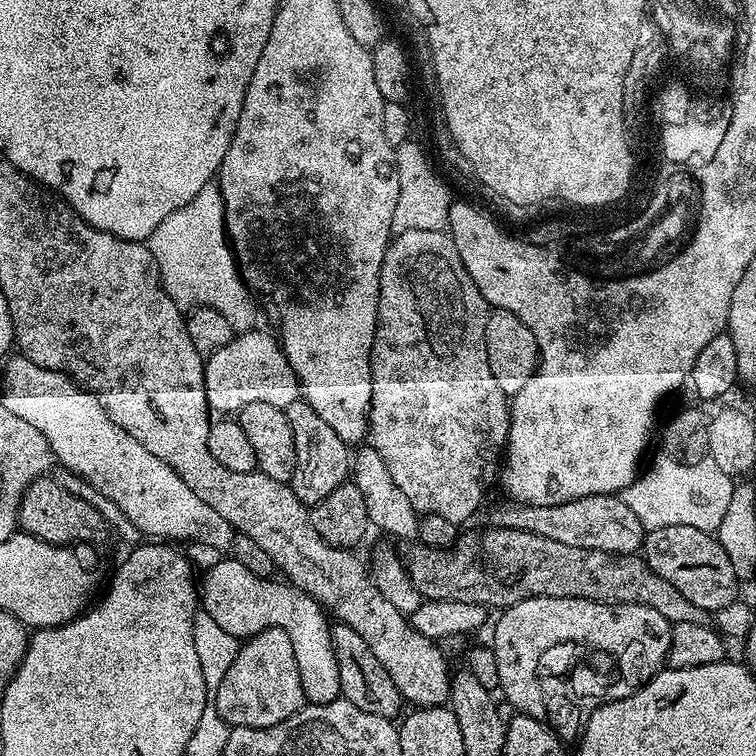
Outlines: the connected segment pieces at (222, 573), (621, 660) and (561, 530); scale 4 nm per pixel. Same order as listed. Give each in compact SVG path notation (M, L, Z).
M222 558L203 573L198 600L203 612L214 618L214 622L231 636L247 638L253 635L252 620L268 620L264 622L282 629L294 646L294 658L298 662L305 701L325 704L341 699L338 658L332 641L330 616L313 596L308 596L287 582L279 584L276 578L255 576L238 560Z
M526 598L522 602L510 605L499 613L500 621L496 624L496 633L492 636L490 647L494 658L498 658L498 676L500 682L499 691L504 691L503 699L513 704L515 711L521 716L529 716L547 724L561 741L573 742L581 739L582 733L588 727L590 718L595 714L600 705L609 699L610 694L631 694L659 674L665 667L668 651L670 650L670 638L672 637L672 625L658 610L650 610L650 606L638 606L637 604L599 604L586 598Z
M616 494L587 496L558 506L526 506L512 502L505 505L491 514L493 527L522 530L542 538L554 538L554 542L566 542L566 546L582 546L619 556L639 553L644 546L646 529L638 522L634 510L630 510L624 499Z

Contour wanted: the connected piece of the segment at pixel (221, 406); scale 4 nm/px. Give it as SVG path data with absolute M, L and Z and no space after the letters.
M258 330L241 331L239 334L233 335L229 344L222 346L222 350L207 357L204 366L204 381L206 382L208 407L216 414L239 414L246 406L250 406L250 402L270 402L270 406L278 406L286 410L302 396L300 379L288 364L279 339L275 335L267 336L266 333L258 332Z

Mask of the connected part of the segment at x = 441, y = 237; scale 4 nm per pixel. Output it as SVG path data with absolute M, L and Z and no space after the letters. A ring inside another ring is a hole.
M406 230L391 241L384 255L380 271L380 301L378 302L378 318L376 319L376 337L372 343L372 393L368 407L368 425L370 427L370 444L375 448L394 483L402 490L408 501L419 515L442 516L454 525L463 525L478 508L488 483L498 476L498 465L508 442L508 417L510 415L510 398L498 386L498 378L490 370L490 362L486 358L486 322L490 306L486 298L478 290L474 278L462 266L462 258L458 254L458 246L454 246L451 235L447 231Z

